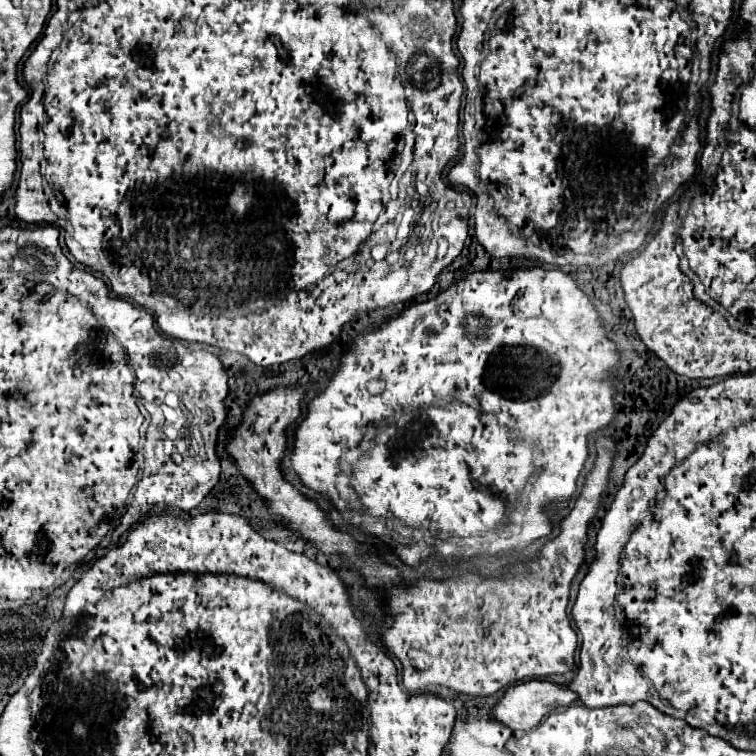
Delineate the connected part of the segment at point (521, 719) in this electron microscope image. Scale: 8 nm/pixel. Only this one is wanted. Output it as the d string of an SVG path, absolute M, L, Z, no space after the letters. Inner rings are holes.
M531 680L525 684L511 686L505 692L505 696L499 700L499 704L493 708L491 714L513 730L529 730L529 728L537 726L541 722L541 718L547 716L549 712L553 712L555 708L565 708L577 700L579 700L579 694L575 694L565 684L557 684L557 682L549 682L549 680Z

